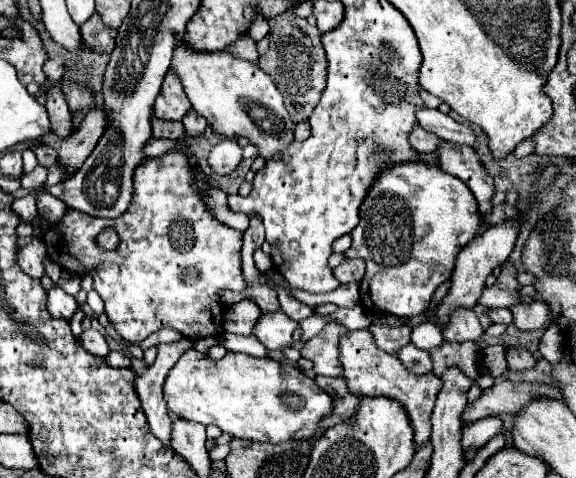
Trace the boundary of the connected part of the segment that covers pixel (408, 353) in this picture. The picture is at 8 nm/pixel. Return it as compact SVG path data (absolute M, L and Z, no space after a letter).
M406 345L400 353L398 353L400 361L404 363L404 367L408 367L408 371L412 373L428 373L432 371L432 357L428 351L418 349L416 345Z

